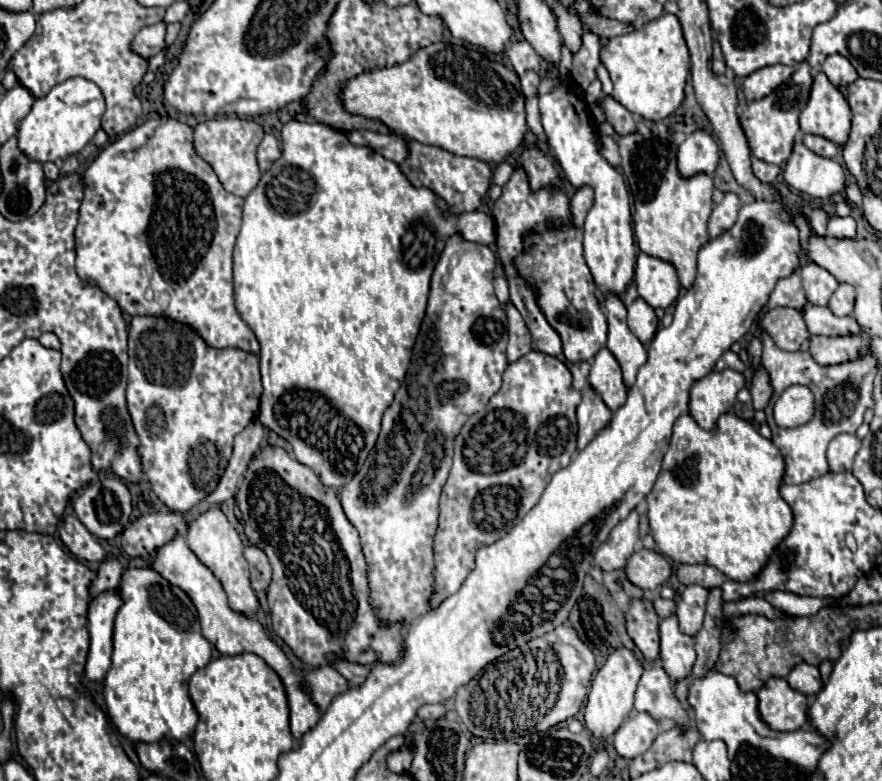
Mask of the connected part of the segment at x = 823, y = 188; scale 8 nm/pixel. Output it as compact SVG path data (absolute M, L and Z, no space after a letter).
M796 141L784 167L784 181L810 197L824 199L844 189L846 175L836 159L820 157Z

